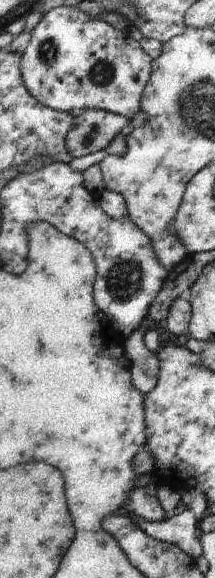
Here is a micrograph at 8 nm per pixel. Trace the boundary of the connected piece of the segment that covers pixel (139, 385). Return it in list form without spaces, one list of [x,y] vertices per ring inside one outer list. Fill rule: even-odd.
[[[146,322],[139,326],[129,338],[125,339],[125,355],[131,360],[130,372],[133,385],[142,394],[149,393],[157,385],[159,377],[159,363],[157,356],[149,351],[143,343],[143,335],[148,330]]]

